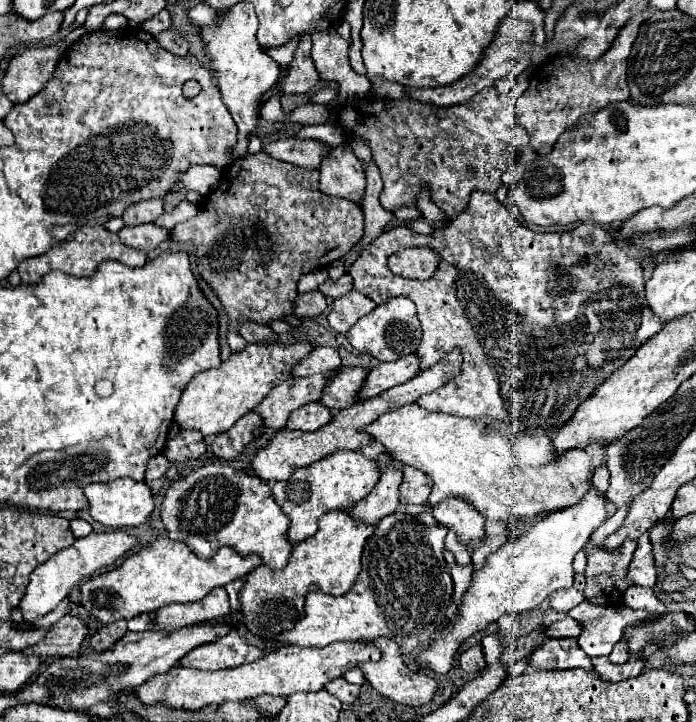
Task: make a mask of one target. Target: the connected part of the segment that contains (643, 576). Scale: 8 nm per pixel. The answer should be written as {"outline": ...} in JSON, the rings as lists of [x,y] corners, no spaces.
{"outline":[[[642,534],[642,542],[638,542],[638,548],[632,556],[632,562],[628,566],[626,578],[632,584],[652,588],[656,582],[656,570],[654,570],[654,558],[652,558],[652,544],[648,534]]]}

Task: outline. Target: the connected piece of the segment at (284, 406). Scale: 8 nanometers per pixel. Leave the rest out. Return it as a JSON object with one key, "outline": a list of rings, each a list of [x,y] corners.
{"outline":[[[336,370],[324,372],[324,374],[312,374],[304,378],[288,378],[284,384],[278,384],[272,388],[272,392],[254,408],[260,416],[264,416],[264,424],[268,428],[280,430],[286,426],[286,420],[290,412],[296,408],[320,400],[324,394],[324,388],[330,384],[330,378],[338,374]]]}

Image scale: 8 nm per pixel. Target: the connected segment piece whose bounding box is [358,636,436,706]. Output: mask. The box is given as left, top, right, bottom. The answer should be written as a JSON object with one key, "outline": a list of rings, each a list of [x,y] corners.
{"outline":[[[380,636],[380,638],[368,640],[366,644],[372,644],[382,652],[382,658],[378,662],[358,664],[358,668],[364,672],[366,680],[372,684],[372,688],[376,688],[382,696],[388,696],[388,698],[402,702],[402,704],[408,704],[408,706],[420,706],[420,704],[426,704],[432,700],[432,696],[436,692],[436,682],[432,678],[428,678],[424,672],[410,670],[402,660],[396,642],[390,636]]]}

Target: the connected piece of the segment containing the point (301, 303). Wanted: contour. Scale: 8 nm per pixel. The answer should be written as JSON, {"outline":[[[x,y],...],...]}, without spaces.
{"outline":[[[320,290],[308,292],[308,294],[300,294],[296,298],[296,308],[294,314],[300,318],[310,318],[310,316],[318,316],[326,310],[326,296]]]}

